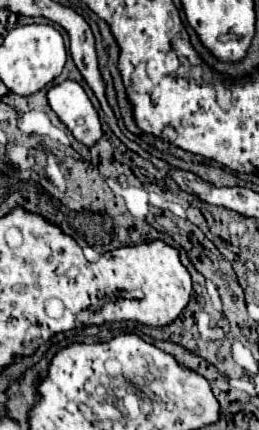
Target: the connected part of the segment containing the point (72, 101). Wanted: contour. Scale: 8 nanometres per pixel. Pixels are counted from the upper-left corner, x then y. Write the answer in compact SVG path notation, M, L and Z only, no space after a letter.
M65 80L51 86L47 92L47 100L51 110L81 144L93 146L99 142L99 138L103 136L99 114L77 82Z

